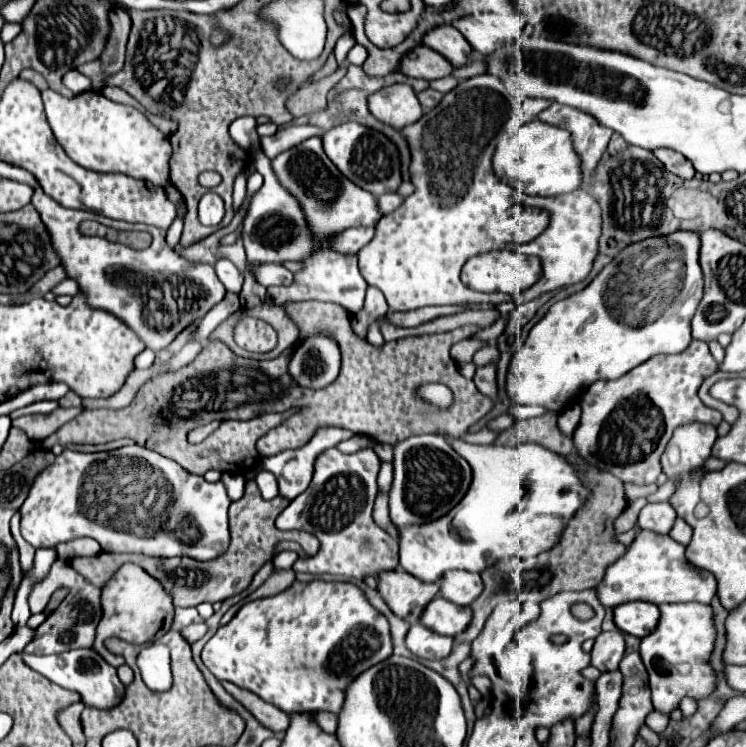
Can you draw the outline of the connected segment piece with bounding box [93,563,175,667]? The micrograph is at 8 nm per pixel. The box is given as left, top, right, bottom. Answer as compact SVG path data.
M125 563L103 589L103 621L97 627L93 649L99 651L99 655L103 655L103 659L107 659L107 663L111 663L113 667L121 667L125 665L125 659L113 655L105 647L105 639L117 637L135 645L151 643L169 631L173 623L173 615L175 613L173 613L171 597L163 591L161 583L157 579L151 579L151 575L147 575L139 565Z

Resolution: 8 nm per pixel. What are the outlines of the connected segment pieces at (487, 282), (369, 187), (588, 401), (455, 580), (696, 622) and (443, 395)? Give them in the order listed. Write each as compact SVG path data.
M495 251L487 255L477 255L469 259L463 267L463 283L475 291L505 291L511 295L521 295L527 287L531 287L541 277L541 263L537 257L529 257L517 251L501 251L499 257Z
M347 121L329 129L323 135L323 149L327 157L339 167L339 171L347 175L347 179L351 179L355 185L363 187L365 191L371 191L373 195L395 193L403 181L401 157L397 145L387 135L369 129L357 121Z
M693 341L687 351L679 355L659 355L659 359L649 359L643 363L643 367L635 367L635 371L629 371L627 375L613 379L613 381L597 381L581 395L581 423L577 425L573 433L573 445L577 449L577 455L587 465L599 467L615 477L619 477L623 483L633 485L651 485L661 475L661 455L675 431L675 427L683 423L711 423L719 425L723 421L721 413L703 405L697 391L701 383L713 375L719 369L717 361L709 353L709 345L705 341Z
M449 571L441 579L441 597L457 605L471 605L483 591L481 575L467 571Z
M673 603L663 605L659 627L641 639L641 659L649 673L649 687L653 693L653 707L663 715L679 709L683 697L707 699L717 689L717 673L709 665L715 649L715 621L711 605L701 603Z
M435 383L435 385L427 385L427 387L421 387L419 389L419 395L425 399L425 401L429 401L429 403L433 403L433 405L437 405L437 407L445 407L449 401L451 401L451 391L447 391L447 387L443 387L443 385L439 385L439 383Z

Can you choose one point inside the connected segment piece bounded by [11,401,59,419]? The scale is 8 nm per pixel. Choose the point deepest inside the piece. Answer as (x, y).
(41, 406)

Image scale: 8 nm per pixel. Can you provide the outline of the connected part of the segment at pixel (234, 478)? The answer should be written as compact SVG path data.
M223 473L221 481L225 483L227 487L227 493L231 497L231 501L237 501L243 497L245 493L245 479L241 475L231 475L231 473Z

